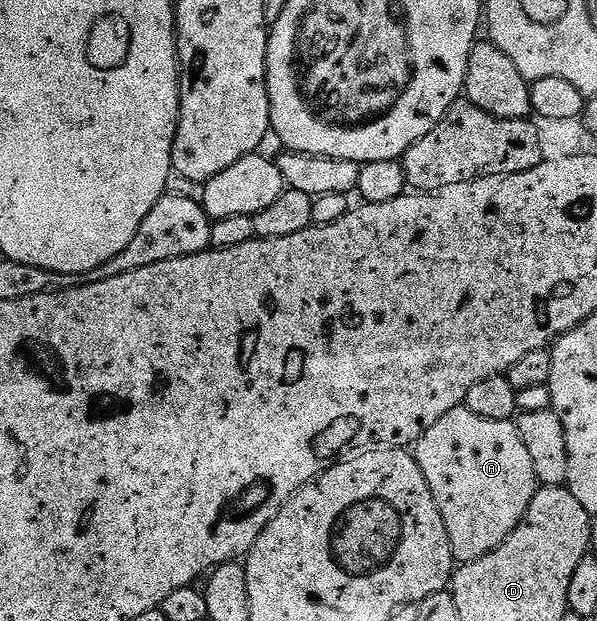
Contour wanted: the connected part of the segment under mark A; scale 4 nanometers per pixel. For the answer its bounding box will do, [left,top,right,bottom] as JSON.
[413,405,540,564]

